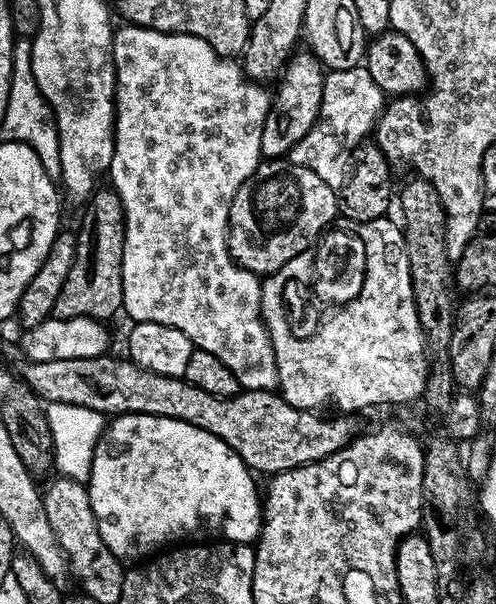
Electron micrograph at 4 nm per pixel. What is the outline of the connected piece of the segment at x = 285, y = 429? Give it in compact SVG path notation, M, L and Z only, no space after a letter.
M110 356L52 359L52 363L22 359L16 365L16 372L46 403L72 403L103 415L143 413L192 423L192 427L200 427L228 443L228 447L232 447L243 463L258 475L283 473L322 461L350 444L359 432L357 423L350 418L353 416L338 415L342 417L325 421L317 412L292 407L269 389L247 389L234 397L217 397L208 395L208 391L200 391L200 387L192 387L185 377L156 375L156 371L148 371L129 359L117 361Z

